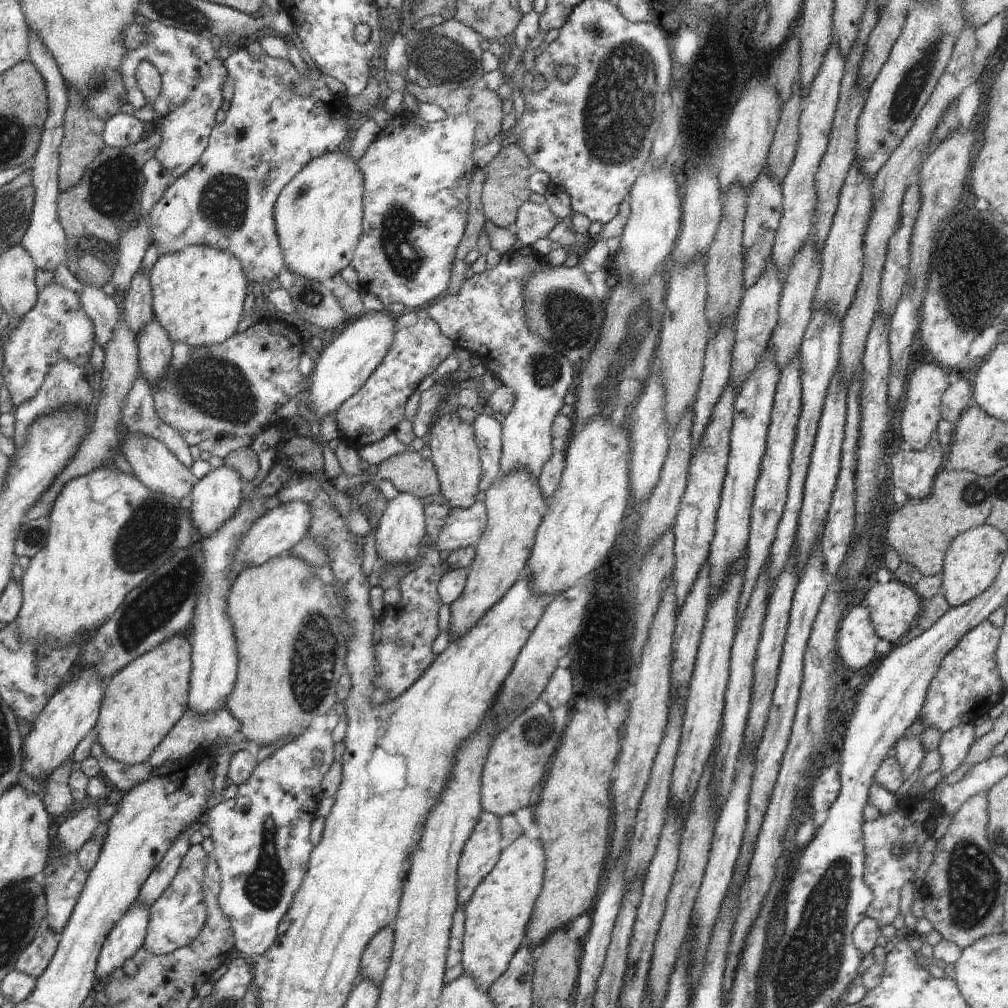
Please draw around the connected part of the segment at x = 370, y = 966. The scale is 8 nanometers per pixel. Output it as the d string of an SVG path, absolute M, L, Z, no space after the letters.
M388 925L379 930L368 943L362 953L360 973L366 980L372 980L378 988L384 980L390 955L393 950L394 930Z

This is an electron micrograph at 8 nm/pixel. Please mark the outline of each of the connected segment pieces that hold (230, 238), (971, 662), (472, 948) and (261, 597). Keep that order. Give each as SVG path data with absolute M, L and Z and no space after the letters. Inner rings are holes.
M240 48L237 52L231 52L230 56L223 61L223 64L227 70L228 80L232 82L234 87L234 98L232 98L230 102L230 108L228 112L226 112L224 121L216 124L212 130L208 147L204 154L200 156L198 163L194 164L183 176L176 178L175 182L162 196L162 199L154 204L149 214L149 230L152 232L152 245L156 246L160 257L170 254L170 252L180 252L180 250L184 250L184 248L193 245L205 245L220 248L220 250L228 250L228 252L234 254L234 257L238 258L238 261L242 264L242 270L244 270L244 274L246 274L246 280L248 280L251 289L257 291L261 296L268 298L275 310L292 314L295 312L295 308L288 291L277 285L278 274L281 274L282 270L286 268L286 262L284 262L284 254L282 254L282 248L280 248L280 242L276 235L276 224L274 221L275 203L280 192L294 179L294 176L298 175L298 172L300 172L310 160L314 160L314 158L318 158L318 156L322 156L322 154L326 154L326 152L334 152L334 150L337 150L338 146L344 142L344 138L346 138L349 130L346 124L349 110L347 106L345 106L344 98L331 92L325 82L324 74L316 68L308 68L307 75L302 75L296 70L290 60L286 58L272 58L272 56L269 56L265 51L263 51L260 56L254 56L254 54L250 54L246 48Z
M988 620L970 630L942 660L934 680L930 682L926 700L917 720L922 720L925 728L936 728L944 733L958 726L964 714L973 713L975 718L986 718L991 709L1001 702L1006 688L998 674L996 650L1001 630Z
M522 834L502 850L496 866L467 902L461 960L463 972L474 976L481 988L488 990L506 974L512 957L526 942L526 927L544 884L544 865L542 842Z
M283 554L281 556L268 560L260 566L246 566L238 577L233 581L230 594L228 594L228 618L234 626L234 636L238 642L238 678L234 692L226 702L226 709L240 722L240 732L244 734L246 740L254 740L260 747L272 745L278 739L284 736L299 736L302 730L310 728L312 720L316 716L324 716L326 712L338 702L336 689L338 681L346 673L346 654L347 638L345 637L346 623L343 616L339 613L338 607L334 603L334 598L328 586L316 576L316 566L306 564L302 558L296 558L292 554Z

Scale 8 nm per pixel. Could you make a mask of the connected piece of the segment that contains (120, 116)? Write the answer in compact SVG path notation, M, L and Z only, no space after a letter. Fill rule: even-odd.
M117 113L105 121L103 142L111 148L126 148L143 140L145 122L127 113Z

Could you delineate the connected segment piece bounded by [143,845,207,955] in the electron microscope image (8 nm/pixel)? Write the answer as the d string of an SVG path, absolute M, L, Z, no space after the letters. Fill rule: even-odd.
M191 845L178 872L162 896L150 906L150 924L146 931L143 947L150 954L169 954L188 945L202 930L206 920L206 909L202 894L202 878L206 868L207 853L202 846Z

